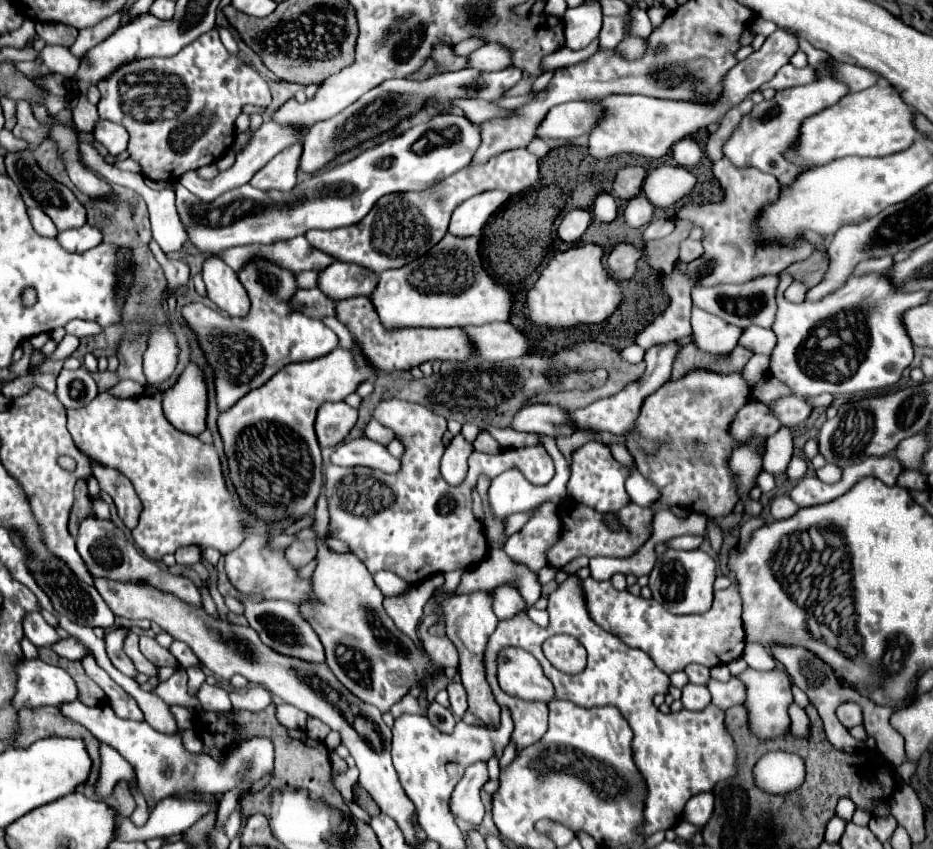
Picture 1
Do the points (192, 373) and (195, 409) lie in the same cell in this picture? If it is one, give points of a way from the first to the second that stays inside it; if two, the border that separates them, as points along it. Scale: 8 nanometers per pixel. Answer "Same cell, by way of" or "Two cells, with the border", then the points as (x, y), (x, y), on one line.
Same cell, by way of (191, 409)

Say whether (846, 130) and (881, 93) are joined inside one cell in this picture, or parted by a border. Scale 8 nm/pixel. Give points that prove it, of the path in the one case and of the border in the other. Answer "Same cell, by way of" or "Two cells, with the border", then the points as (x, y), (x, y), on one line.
Same cell, by way of (867, 114)

